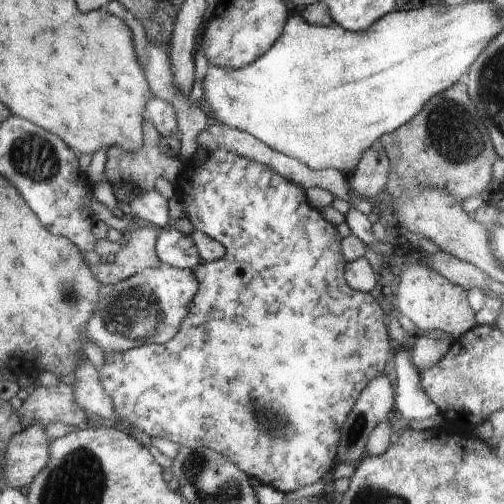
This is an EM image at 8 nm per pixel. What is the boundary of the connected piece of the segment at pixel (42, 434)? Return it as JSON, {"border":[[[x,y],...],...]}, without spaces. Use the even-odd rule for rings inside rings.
{"border":[[[33,425],[27,427],[26,431],[21,431],[10,440],[8,463],[5,467],[5,480],[8,487],[21,489],[24,486],[29,486],[49,464],[52,440],[48,438],[45,429],[46,427],[41,425]]]}

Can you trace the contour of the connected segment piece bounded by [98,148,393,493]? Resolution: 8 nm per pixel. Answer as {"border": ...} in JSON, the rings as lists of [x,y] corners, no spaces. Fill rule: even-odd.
{"border":[[[218,148],[218,150],[208,153],[204,163],[194,165],[191,164],[188,158],[186,168],[184,168],[184,170],[176,176],[173,186],[175,195],[180,199],[180,202],[182,202],[182,210],[184,210],[186,218],[190,220],[195,230],[203,232],[206,236],[210,236],[211,239],[217,240],[220,244],[222,244],[225,248],[225,255],[217,261],[202,262],[199,268],[194,270],[193,273],[196,280],[198,280],[199,288],[198,292],[196,292],[196,296],[194,296],[190,304],[188,304],[188,312],[186,312],[186,316],[180,324],[178,334],[175,334],[168,342],[162,344],[144,344],[144,346],[132,348],[126,352],[118,352],[118,350],[114,350],[112,352],[105,353],[104,357],[106,361],[104,367],[102,367],[102,369],[98,372],[98,376],[100,379],[100,384],[102,384],[102,390],[106,392],[106,396],[110,396],[110,400],[112,400],[112,404],[114,404],[114,410],[116,410],[117,419],[119,420],[118,423],[115,423],[115,426],[124,429],[126,428],[127,423],[130,427],[135,428],[135,432],[143,431],[150,438],[163,437],[164,439],[174,442],[178,447],[189,447],[192,449],[197,447],[208,448],[213,452],[226,456],[226,458],[228,458],[249,478],[255,478],[260,482],[260,484],[264,483],[267,486],[272,486],[274,490],[282,493],[295,492],[299,488],[317,483],[324,478],[324,476],[330,474],[330,472],[333,472],[334,470],[333,465],[335,462],[335,453],[337,443],[339,442],[340,432],[346,418],[348,417],[348,414],[350,414],[350,411],[354,406],[354,403],[358,400],[358,396],[360,396],[360,393],[364,390],[364,388],[366,388],[366,385],[369,382],[372,382],[374,378],[378,378],[378,376],[383,374],[382,372],[384,372],[384,367],[388,364],[388,360],[392,357],[393,345],[391,339],[389,338],[389,332],[387,331],[387,318],[384,318],[386,315],[380,306],[378,306],[378,301],[372,297],[372,294],[362,291],[355,291],[354,289],[351,289],[348,284],[346,284],[346,280],[344,280],[344,271],[347,262],[346,258],[342,256],[342,250],[340,250],[342,236],[340,236],[336,230],[336,226],[330,221],[326,221],[318,209],[312,208],[312,206],[309,205],[305,191],[302,190],[300,186],[290,182],[290,180],[286,180],[284,176],[280,176],[278,172],[274,172],[270,166],[266,166],[266,164],[258,164],[257,162],[254,162],[254,160],[248,160],[246,156],[238,156],[238,152],[230,152],[230,150],[226,150],[226,148]]]}

